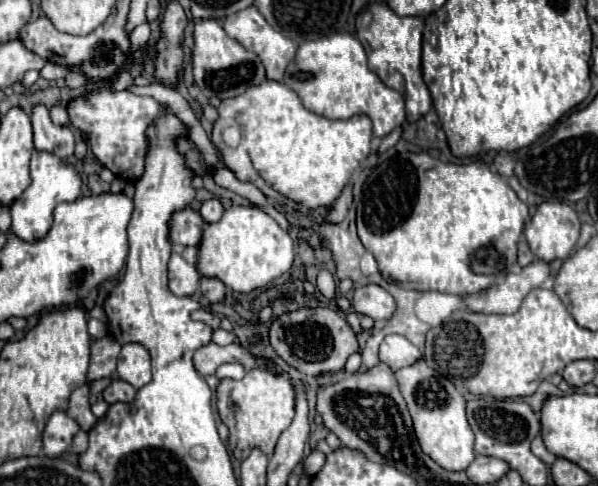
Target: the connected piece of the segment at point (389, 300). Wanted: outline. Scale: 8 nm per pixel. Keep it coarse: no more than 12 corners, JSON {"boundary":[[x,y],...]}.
{"boundary":[[379,285],[353,293],[353,309],[373,319],[389,319],[395,299]]}

